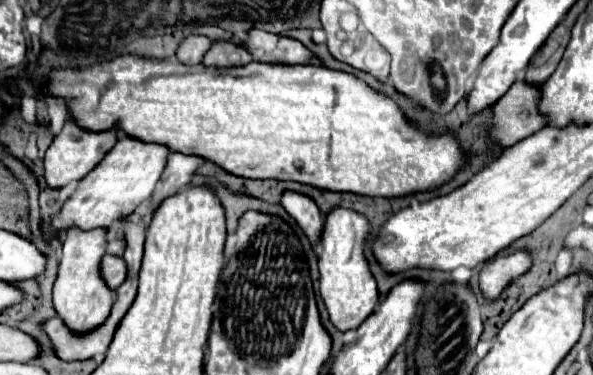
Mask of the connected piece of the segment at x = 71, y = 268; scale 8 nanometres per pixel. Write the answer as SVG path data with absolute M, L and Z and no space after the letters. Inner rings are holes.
M69 228L65 232L59 274L53 286L53 304L59 318L63 318L63 322L75 332L89 332L99 324L103 324L103 320L109 316L111 304L115 302L115 292L107 288L107 282L99 272L101 258L105 256L105 246L107 246L107 228L95 228L95 230Z

